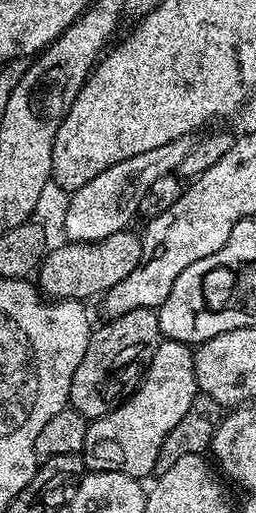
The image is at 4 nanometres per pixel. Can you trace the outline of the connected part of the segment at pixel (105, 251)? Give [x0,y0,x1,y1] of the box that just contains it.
[35,228,141,300]

